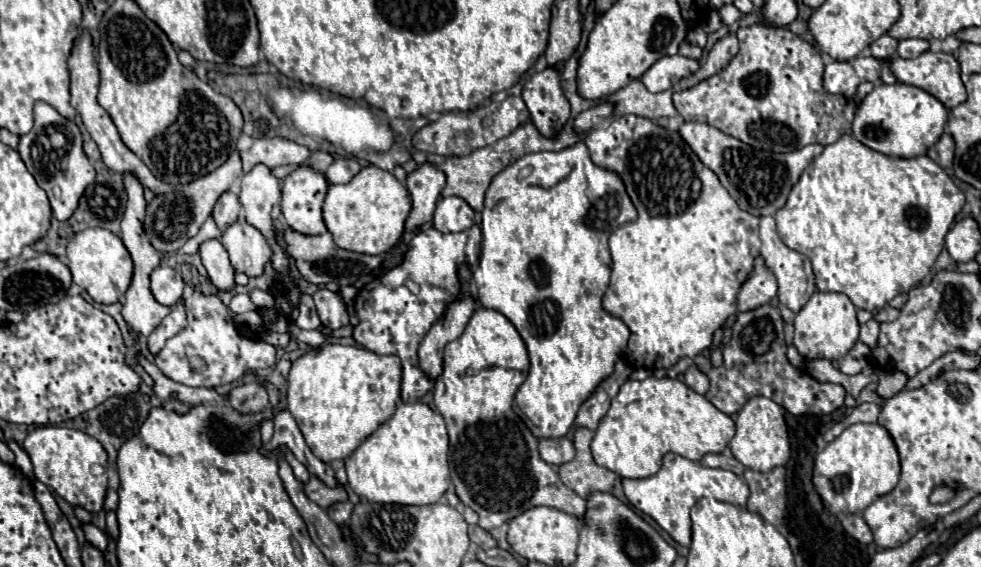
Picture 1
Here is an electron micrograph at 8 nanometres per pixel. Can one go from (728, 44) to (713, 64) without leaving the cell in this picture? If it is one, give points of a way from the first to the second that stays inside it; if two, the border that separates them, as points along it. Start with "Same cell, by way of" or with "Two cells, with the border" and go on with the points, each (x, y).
Same cell, by way of (716, 54)

